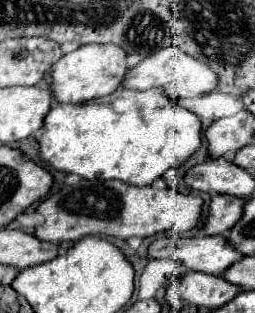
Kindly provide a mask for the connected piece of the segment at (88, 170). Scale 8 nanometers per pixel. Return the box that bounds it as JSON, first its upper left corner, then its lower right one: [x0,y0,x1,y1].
[37,89,201,185]

